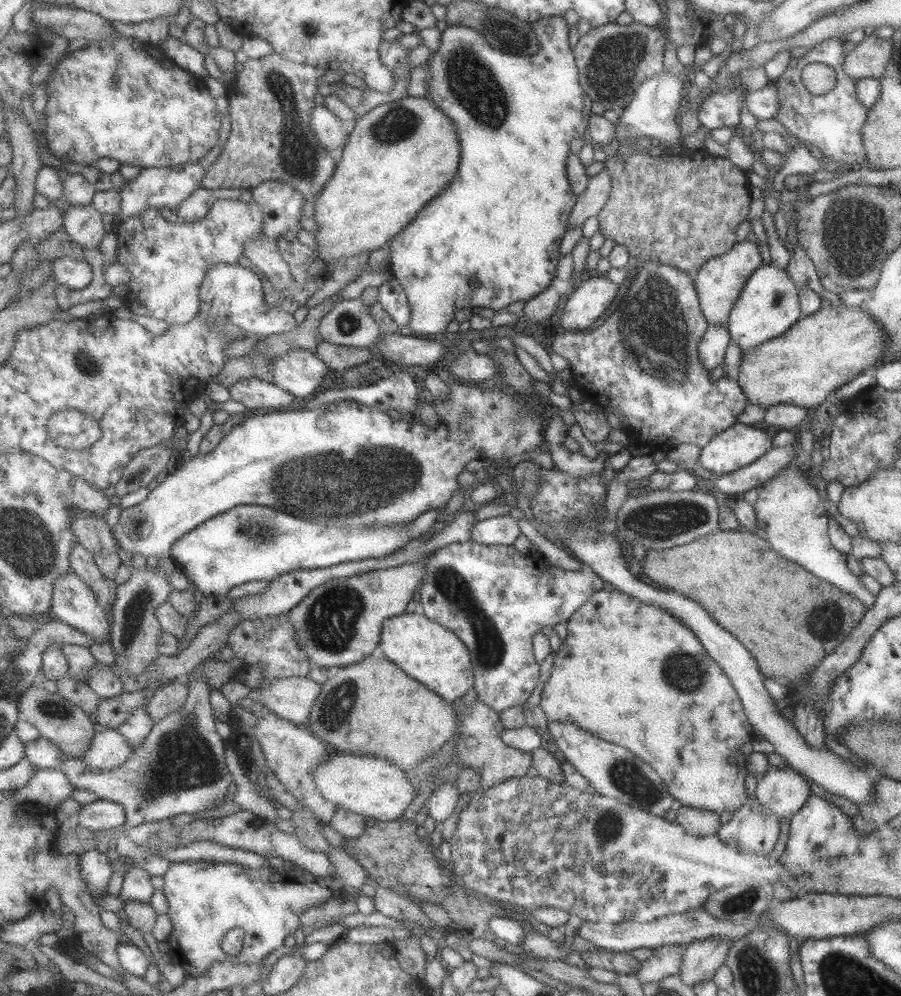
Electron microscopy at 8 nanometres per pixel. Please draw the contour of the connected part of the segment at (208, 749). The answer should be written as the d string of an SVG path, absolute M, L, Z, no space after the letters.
M204 680L189 683L190 694L185 705L172 712L153 728L151 735L139 745L130 759L122 767L113 770L93 771L83 759L65 755L62 771L77 789L94 793L98 799L109 800L123 806L127 813L124 829L131 829L144 822L166 822L177 814L199 814L209 809L217 809L224 802L227 788L233 784L234 776L227 764L227 740L217 734L217 720L211 706L213 687Z

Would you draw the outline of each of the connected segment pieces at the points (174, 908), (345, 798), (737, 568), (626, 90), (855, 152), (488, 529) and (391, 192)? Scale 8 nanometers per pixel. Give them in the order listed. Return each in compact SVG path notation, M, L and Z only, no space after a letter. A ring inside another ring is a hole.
M187 861L187 862L174 862L170 863L169 869L164 874L165 888L163 890L165 897L167 898L167 904L169 906L169 918L171 918L172 929L171 933L168 937L168 944L170 946L169 956L170 961L173 964L180 964L183 967L185 976L203 976L215 962L225 962L225 960L229 960L229 962L234 963L243 963L247 965L255 964L261 962L261 960L265 960L271 952L281 948L285 944L283 940L287 938L287 936L293 936L295 934L295 930L301 927L301 914L307 908L317 907L317 904L323 904L329 901L331 898L341 898L344 899L356 899L361 896L361 890L359 888L351 886L349 883L343 881L343 879L337 879L337 877L320 877L314 875L311 871L300 867L299 865L295 865L295 869L283 869L279 871L273 872L271 867L263 867L261 870L255 870L251 867L243 866L242 864L233 864L233 863L214 863L211 861ZM231 928L242 928L244 931L244 946L239 954L231 955L225 953L225 950L221 948L221 942L223 942L223 936L231 930Z
M332 753L329 760L323 760L313 770L313 779L315 779L315 783L317 783L323 797L327 798L332 804L339 808L347 808L366 817L373 817L387 822L401 819L401 816L405 814L405 810L411 806L411 802L415 800L415 796L419 792L419 788L415 788L415 784L407 776L407 772L399 768L393 761L385 759L385 757L369 758L369 756L359 756L353 753L340 753L339 755Z
M717 529L714 532L707 533L707 536L700 536L698 539L681 546L673 546L663 550L646 550L640 566L641 572L645 573L651 582L657 582L657 584L664 588L671 588L671 591L691 598L691 600L697 602L703 610L707 610L707 612L711 614L711 618L713 618L721 628L729 630L729 632L753 654L753 658L755 658L757 664L759 664L759 673L767 679L776 681L789 682L789 680L791 680L791 682L793 682L797 681L797 678L801 678L803 674L807 674L813 666L819 664L819 660L821 660L823 656L827 656L829 652L833 652L833 648L845 640L845 636L857 626L857 623L861 620L861 616L863 616L864 612L868 609L868 607L862 602L859 602L854 596L851 596L851 594L844 593L830 582L813 576L813 574L807 572L802 566L797 566L797 564L793 564L793 562L781 558L781 556L769 546L769 543L760 536L742 529L727 531Z
M633 21L627 25L615 22L590 28L573 48L586 95L600 102L604 110L620 111L630 103L641 83L661 73L666 43L660 25L648 27Z
M837 37L827 38L797 59L793 68L787 67L779 78L770 81L777 87L777 112L774 119L797 140L810 146L829 166L845 165L859 167L865 161L861 126L866 120L867 108L856 100L855 83L843 72L843 59L847 46ZM809 63L829 65L836 74L836 83L831 91L815 96L801 82L800 72Z
M495 516L481 520L471 530L471 540L487 545L514 545L521 526L513 516Z
M408 96L394 103L381 104L377 108L371 109L365 116L358 119L357 124L351 132L348 142L346 143L341 161L337 164L337 171L331 181L321 190L321 194L315 199L315 216L314 221L317 223L319 230L315 232L315 241L318 245L318 251L320 258L324 260L328 265L334 266L334 262L338 264L346 264L353 262L353 257L359 255L363 251L376 251L387 247L387 244L394 240L400 232L406 230L409 224L419 217L419 214L423 211L423 208L431 203L431 200L440 196L443 192L447 191L447 188L453 183L455 176L459 171L459 164L461 164L463 145L461 144L461 137L457 132L457 125L453 122L453 119L443 109L439 109L439 105L435 101L427 99L427 97L413 97Z

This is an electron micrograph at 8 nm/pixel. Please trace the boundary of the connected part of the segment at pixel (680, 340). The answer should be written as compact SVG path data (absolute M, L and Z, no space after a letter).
M641 262L637 264L637 275L630 283L630 286L622 297L621 301L616 308L616 312L611 314L605 321L605 328L595 328L595 330L583 330L583 332L569 331L555 336L552 341L553 352L564 357L569 364L571 373L576 379L576 386L580 390L583 399L590 400L592 403L605 406L605 408L611 408L613 412L619 412L622 418L625 418L627 422L627 433L630 434L629 441L633 440L635 442L635 436L639 442L647 444L647 446L655 450L656 446L661 444L662 446L672 448L677 446L677 444L694 444L701 448L705 446L717 432L729 428L731 425L737 423L737 414L741 414L741 410L748 405L741 387L737 385L734 377L720 377L717 381L711 382L709 379L708 372L703 368L703 365L699 362L699 357L697 354L697 346L699 344L700 338L703 336L704 332L708 328L708 323L703 317L701 310L699 309L699 303L697 298L697 291L693 284L693 279L690 274L683 270L677 270L671 266L665 264L657 264L657 262Z

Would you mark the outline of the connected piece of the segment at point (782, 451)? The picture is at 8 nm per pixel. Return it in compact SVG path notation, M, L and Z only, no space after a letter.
M795 443L783 447L771 447L755 462L733 472L713 478L711 491L715 494L739 494L752 488L759 488L769 479L787 467L795 452Z

